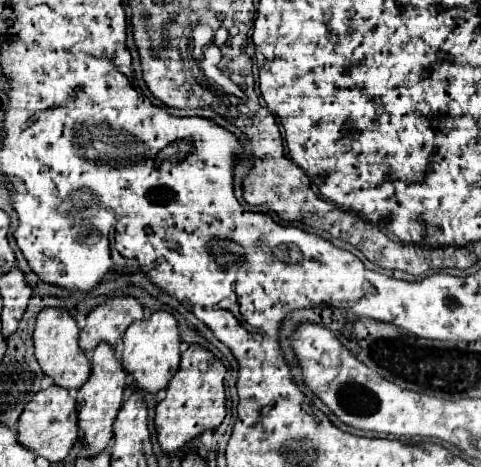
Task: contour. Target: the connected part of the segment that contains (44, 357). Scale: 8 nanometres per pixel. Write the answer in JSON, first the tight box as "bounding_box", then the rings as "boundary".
{"bounding_box":[33,308,91,390],"boundary":[[[57,308],[41,310],[37,316],[33,340],[35,340],[35,358],[43,374],[49,376],[55,386],[61,386],[65,390],[79,390],[89,380],[91,368],[89,368],[87,356],[83,354],[83,350],[79,350],[79,344],[77,344],[79,328],[67,310],[57,310]]]}

